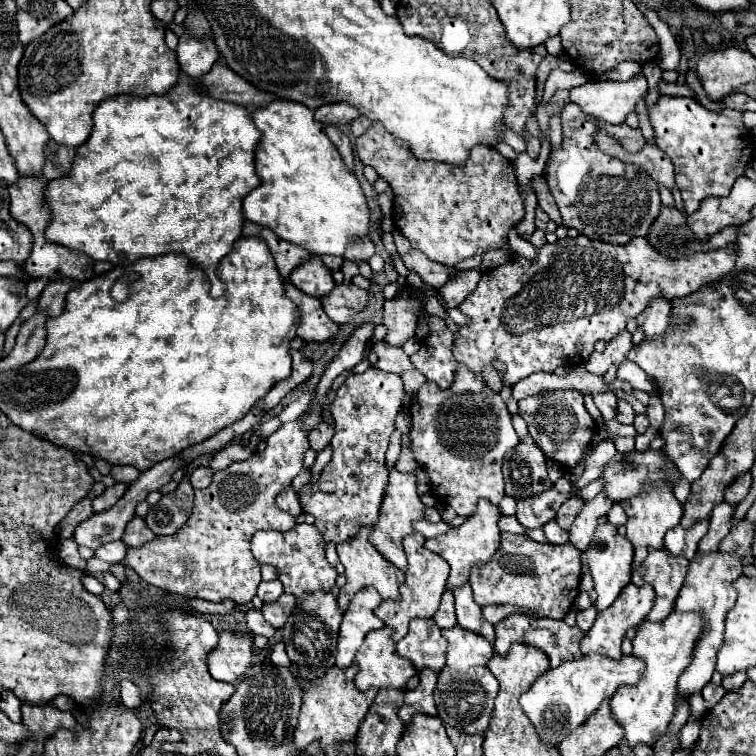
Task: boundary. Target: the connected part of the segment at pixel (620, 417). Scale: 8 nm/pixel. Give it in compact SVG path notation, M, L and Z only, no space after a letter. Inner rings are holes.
M621 399L619 405L617 405L617 421L629 425L629 423L633 423L633 419L635 419L635 411L633 411L633 407L631 407L627 401Z

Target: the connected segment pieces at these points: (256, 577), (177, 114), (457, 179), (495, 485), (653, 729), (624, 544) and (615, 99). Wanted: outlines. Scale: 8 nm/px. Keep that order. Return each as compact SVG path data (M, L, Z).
M309 409L269 435L267 447L261 453L253 453L247 461L235 461L227 469L215 471L211 485L195 491L193 513L183 529L171 537L157 537L139 549L127 549L123 563L133 567L143 581L171 593L215 603L225 599L231 599L235 605L249 603L261 583L259 563L249 549L251 535L259 529L285 531L295 527L295 519L277 509L275 497L299 475L303 453L311 449L309 431L303 427L307 413Z
M185 73L179 75L177 87L171 89L167 95L117 95L111 99L105 99L97 105L93 113L93 131L91 137L77 149L75 165L67 177L53 179L47 185L47 201L53 209L51 225L47 227L47 239L55 241L59 245L67 245L69 249L83 249L89 257L95 261L109 261L117 267L127 267L139 257L155 257L171 251L183 251L191 261L199 267L203 267L205 273L209 273L209 279L215 279L215 269L231 251L235 241L241 237L243 229L243 197L249 195L261 179L255 173L255 147L261 141L261 131L255 127L251 119L251 111L245 105L239 103L227 103L221 99L211 97L193 77L187 77Z
M371 123L371 127L361 137L357 137L355 149L359 153L359 159L365 165L371 165L379 173L379 177L383 177L391 185L395 195L393 201L395 227L409 239L413 249L425 253L431 261L439 261L443 265L457 265L463 259L475 257L479 251L501 249L503 243L507 241L509 231L525 217L525 203L515 175L515 167L493 147L479 145L475 151L471 151L467 165L459 169L447 163L421 161L411 157L411 151L407 149L407 145L403 145L403 141L391 137L391 133L383 129L383 125Z
M459 365L455 373L455 385L451 389L437 389L433 383L425 383L417 395L411 401L411 453L417 463L421 463L431 479L431 495L453 507L457 515L471 517L477 511L477 503L481 499L487 499L493 505L499 505L499 501L505 497L505 483L503 483L503 457L517 447L519 437L511 423L511 413L507 411L507 405L501 401L497 393L493 393L481 377L475 377L465 365Z
M671 613L667 619L647 625L641 623L637 627L637 637L633 639L633 655L645 661L645 671L639 685L631 689L619 689L615 697L611 697L611 715L623 727L625 743L633 751L639 743L655 743L659 735L667 731L667 725L675 713L675 681L679 673L683 673L683 665L691 659L691 645L695 645L695 637L699 635L699 617L695 613Z
M609 523L599 525L595 531L595 537L593 537L593 543L587 549L587 559L589 559L589 567L591 567L591 575L593 575L595 591L597 591L595 609L605 611L607 607L613 605L613 601L617 599L621 589L631 581L631 561L633 561L631 543L623 535L619 535L613 525L609 525Z
M635 77L629 81L589 81L571 89L571 101L577 103L585 113L611 123L625 123L627 115L635 111L637 101L647 93L647 79Z

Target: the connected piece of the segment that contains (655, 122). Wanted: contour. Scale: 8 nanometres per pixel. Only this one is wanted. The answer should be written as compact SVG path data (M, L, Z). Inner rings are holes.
M663 95L659 103L649 109L649 121L655 129L657 147L667 153L675 165L677 187L687 213L693 213L709 195L725 197L733 181L745 175L753 149L749 147L749 131L743 125L741 111L723 109L715 113L691 97Z

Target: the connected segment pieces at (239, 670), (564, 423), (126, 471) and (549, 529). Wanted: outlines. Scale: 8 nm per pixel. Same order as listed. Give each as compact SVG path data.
M225 631L219 635L219 645L215 647L215 653L207 657L207 667L213 679L237 685L251 667L251 659L253 659L253 639L237 637Z
M549 391L543 395L527 397L519 401L519 413L527 421L529 435L545 451L545 455L569 469L581 461L585 447L591 443L593 431L597 429L595 421L583 405L583 395L577 391Z
M113 465L110 475L117 482L125 482L130 484L135 481L141 472L133 466Z
M549 521L547 525L543 525L543 533L545 533L547 541L553 545L569 541L569 533L565 529L559 529L559 525L555 525L555 521Z

